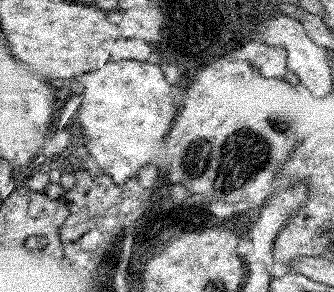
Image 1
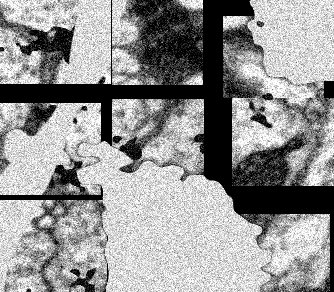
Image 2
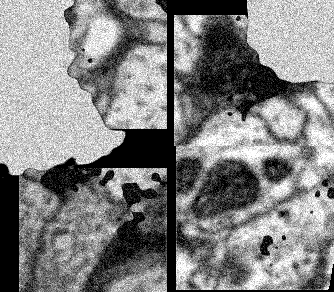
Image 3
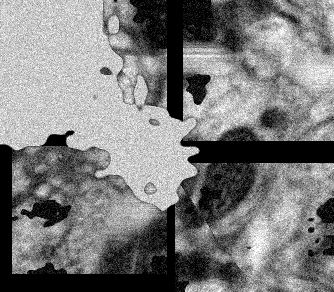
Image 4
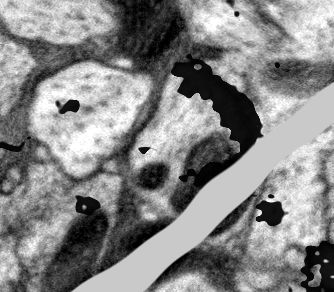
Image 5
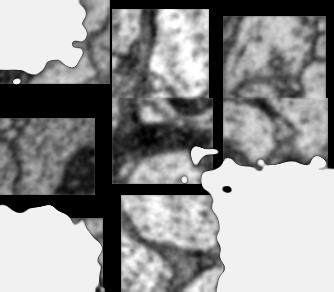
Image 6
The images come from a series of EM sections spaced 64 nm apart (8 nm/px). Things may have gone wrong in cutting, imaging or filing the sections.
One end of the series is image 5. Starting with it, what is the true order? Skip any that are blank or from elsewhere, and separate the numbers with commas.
5, 6, 2, 4, 1, 3

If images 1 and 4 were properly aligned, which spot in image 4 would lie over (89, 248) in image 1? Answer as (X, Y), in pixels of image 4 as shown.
(95, 257)

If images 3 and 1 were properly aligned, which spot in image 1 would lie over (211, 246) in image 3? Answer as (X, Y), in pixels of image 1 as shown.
(249, 214)

